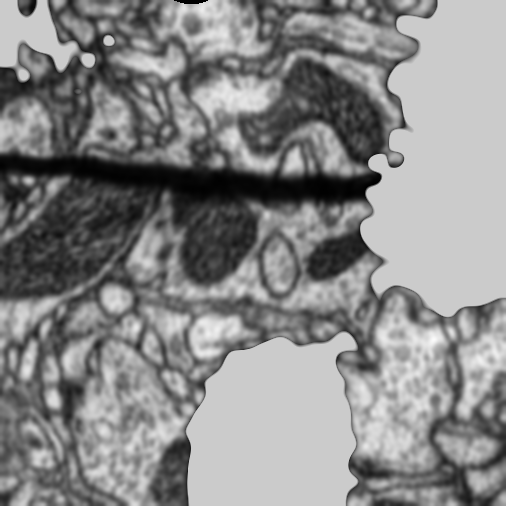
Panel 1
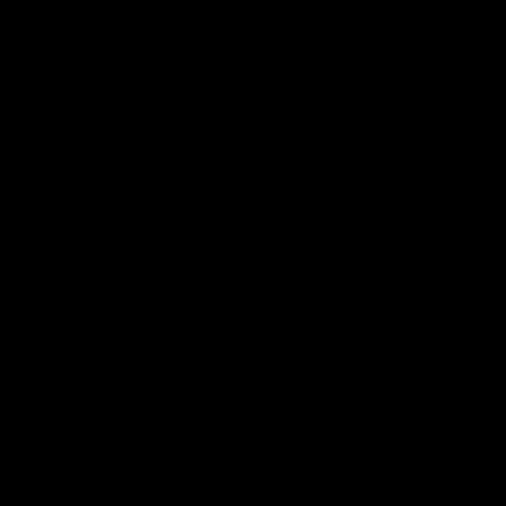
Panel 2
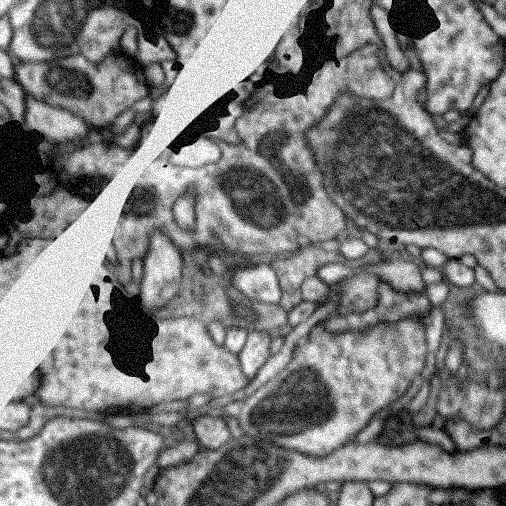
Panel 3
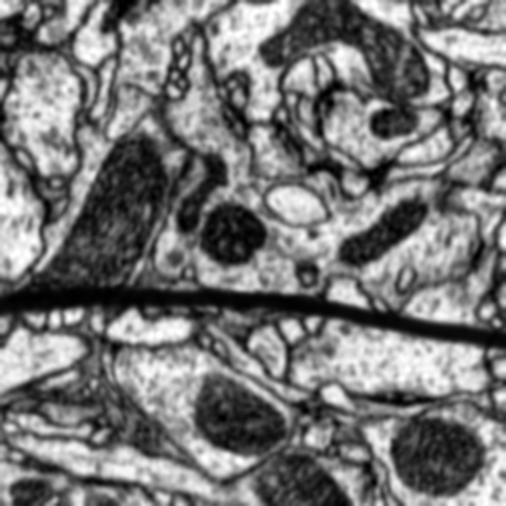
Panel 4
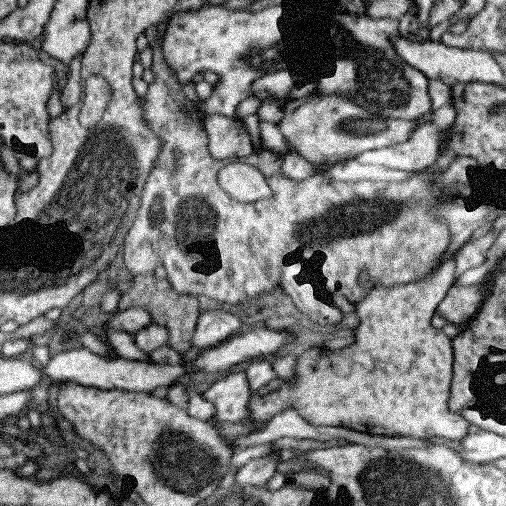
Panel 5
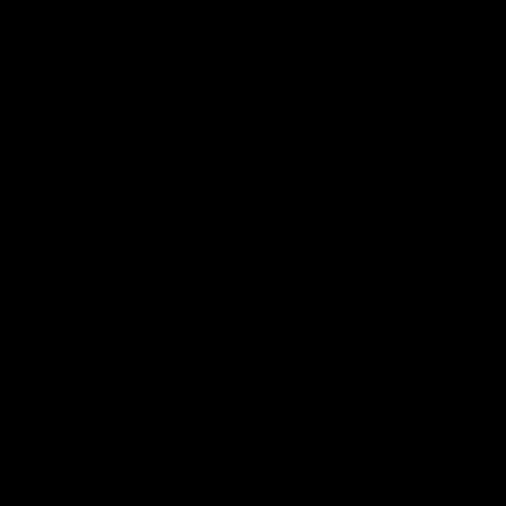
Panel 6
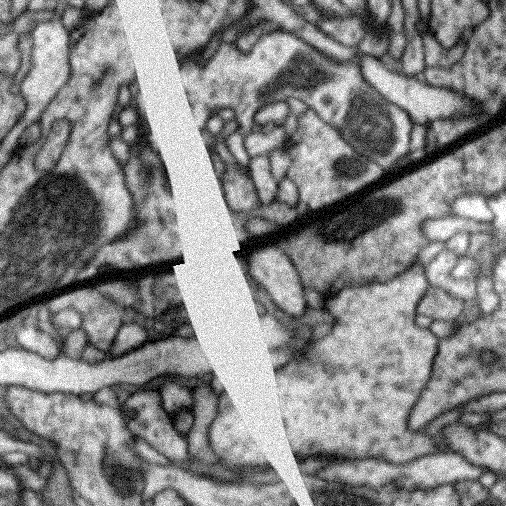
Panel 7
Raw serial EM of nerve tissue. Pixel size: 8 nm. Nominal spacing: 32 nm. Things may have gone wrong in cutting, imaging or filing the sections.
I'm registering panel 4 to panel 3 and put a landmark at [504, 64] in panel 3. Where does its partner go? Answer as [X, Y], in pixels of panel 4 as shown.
[0, 132]

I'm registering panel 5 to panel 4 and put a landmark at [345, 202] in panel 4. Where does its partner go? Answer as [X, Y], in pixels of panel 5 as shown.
[286, 182]

